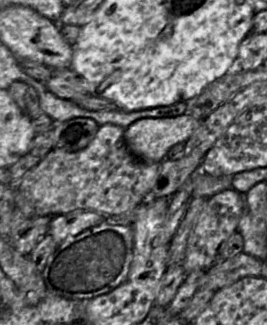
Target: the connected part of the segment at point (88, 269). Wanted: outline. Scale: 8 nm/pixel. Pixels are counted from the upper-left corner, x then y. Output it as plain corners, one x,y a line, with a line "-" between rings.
105,222
66,238
49,257
42,271
48,294
76,301
88,301
107,294
124,283
133,259
134,235
131,226

